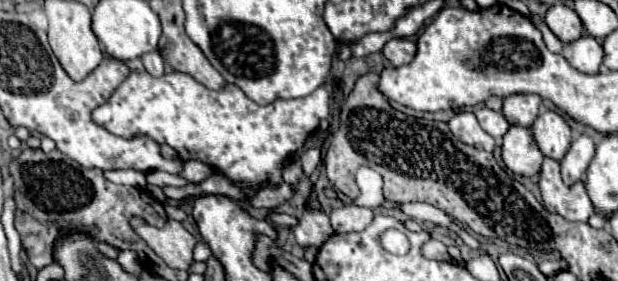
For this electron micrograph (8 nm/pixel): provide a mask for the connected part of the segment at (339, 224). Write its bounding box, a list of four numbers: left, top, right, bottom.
[330,204,376,232]

